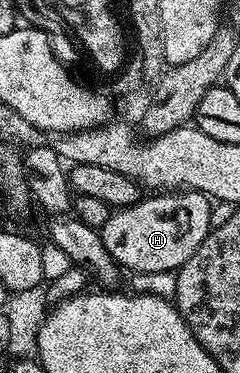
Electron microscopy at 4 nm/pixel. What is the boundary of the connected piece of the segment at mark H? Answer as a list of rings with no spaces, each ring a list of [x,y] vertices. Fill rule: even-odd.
[[[168,190],[163,194],[148,194],[136,204],[115,209],[98,229],[102,246],[110,250],[121,269],[129,273],[176,272],[202,246],[212,231],[213,201],[202,192]]]

